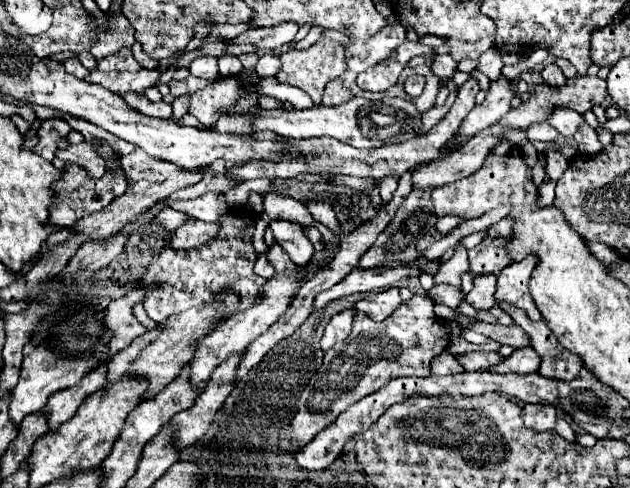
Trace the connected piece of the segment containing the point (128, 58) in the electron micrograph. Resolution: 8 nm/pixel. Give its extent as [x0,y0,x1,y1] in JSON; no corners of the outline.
[97,48,141,72]

